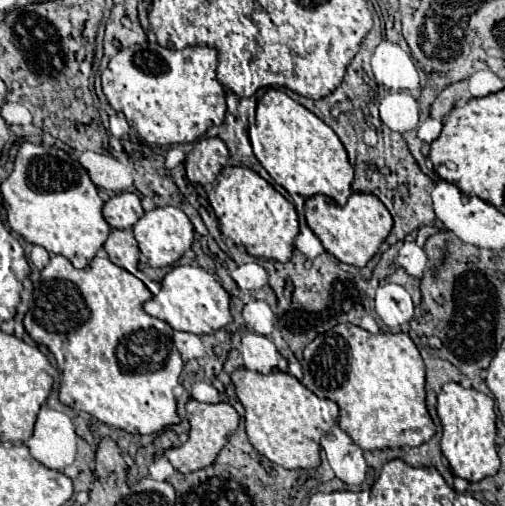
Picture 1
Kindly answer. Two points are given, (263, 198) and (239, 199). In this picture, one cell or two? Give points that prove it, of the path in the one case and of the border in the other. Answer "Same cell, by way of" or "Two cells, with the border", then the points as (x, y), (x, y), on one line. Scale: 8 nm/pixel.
Same cell, by way of (247, 204)

